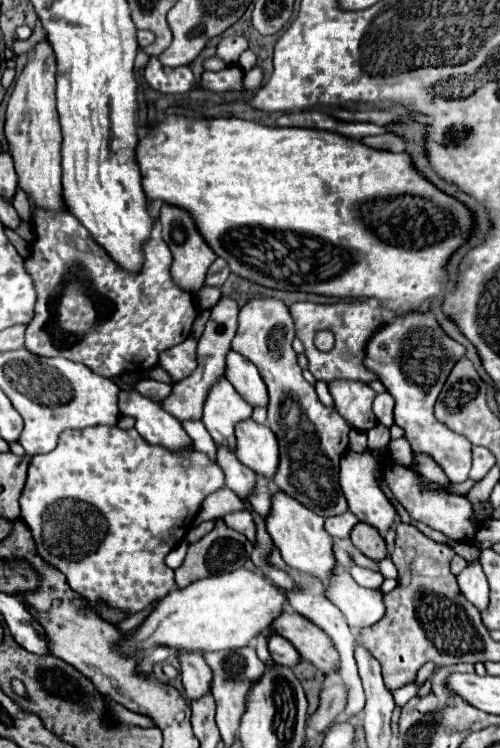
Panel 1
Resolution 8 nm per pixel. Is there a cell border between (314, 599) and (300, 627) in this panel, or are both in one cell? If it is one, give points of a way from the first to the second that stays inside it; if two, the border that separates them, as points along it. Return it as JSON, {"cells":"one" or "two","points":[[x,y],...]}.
{"cells":"two","points":[[292,611],[317,624],[334,641],[340,655],[341,668],[338,674]]}

